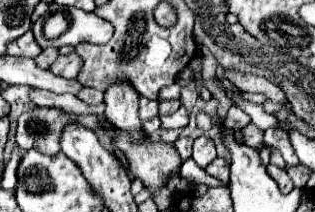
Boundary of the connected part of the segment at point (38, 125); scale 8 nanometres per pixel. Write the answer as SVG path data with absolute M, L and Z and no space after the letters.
M35 108L17 120L17 144L21 150L37 148L43 154L57 154L61 128L73 122L71 116L55 108Z

